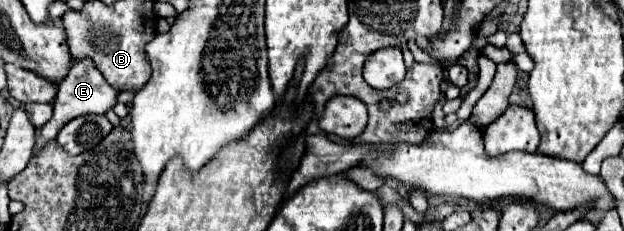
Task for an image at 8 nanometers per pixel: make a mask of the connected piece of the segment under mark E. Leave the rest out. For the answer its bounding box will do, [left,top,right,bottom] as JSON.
[33,58,117,156]

